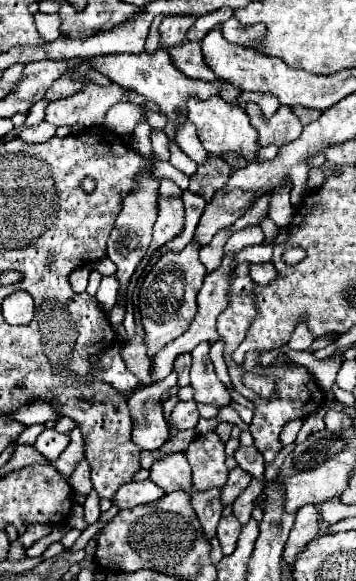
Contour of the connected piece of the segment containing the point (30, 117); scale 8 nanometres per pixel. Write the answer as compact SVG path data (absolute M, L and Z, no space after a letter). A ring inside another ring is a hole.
M37 101L31 109L29 109L29 113L27 113L27 119L25 119L25 125L27 127L31 127L31 125L37 125L37 123L41 123L43 119L45 119L45 107L49 105L49 101Z

